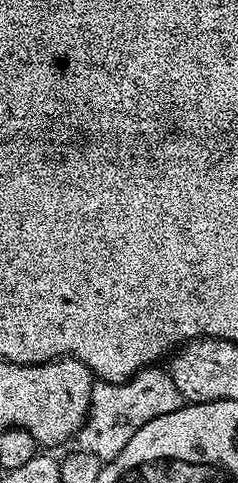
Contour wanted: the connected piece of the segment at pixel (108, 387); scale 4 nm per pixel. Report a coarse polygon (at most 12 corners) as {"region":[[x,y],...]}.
{"region":[[161,366],[97,380],[76,447],[114,460],[182,406]]}

